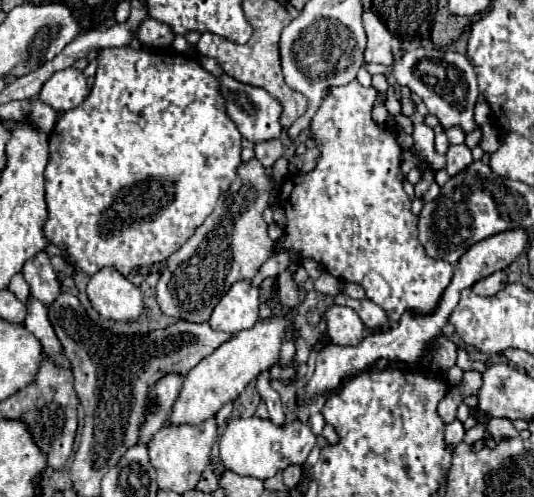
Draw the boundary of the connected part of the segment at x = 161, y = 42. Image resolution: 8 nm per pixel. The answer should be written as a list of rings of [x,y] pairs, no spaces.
[[[146,19],[140,25],[140,31],[136,31],[136,39],[148,47],[168,47],[174,41],[174,37],[176,35],[172,27],[156,19]]]

